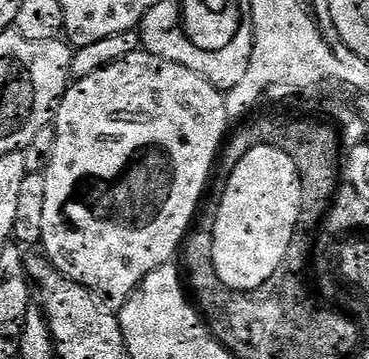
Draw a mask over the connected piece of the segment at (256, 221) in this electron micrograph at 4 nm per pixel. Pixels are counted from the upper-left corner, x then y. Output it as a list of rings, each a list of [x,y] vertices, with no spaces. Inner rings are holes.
[[[249,149],[241,161],[230,168],[231,176],[226,176],[228,184],[227,198],[223,201],[222,211],[214,217],[215,254],[213,265],[217,277],[230,284],[231,287],[255,286],[270,275],[275,264],[282,258],[290,238],[291,227],[294,226],[295,214],[299,207],[299,183],[296,183],[295,168],[279,151]]]

